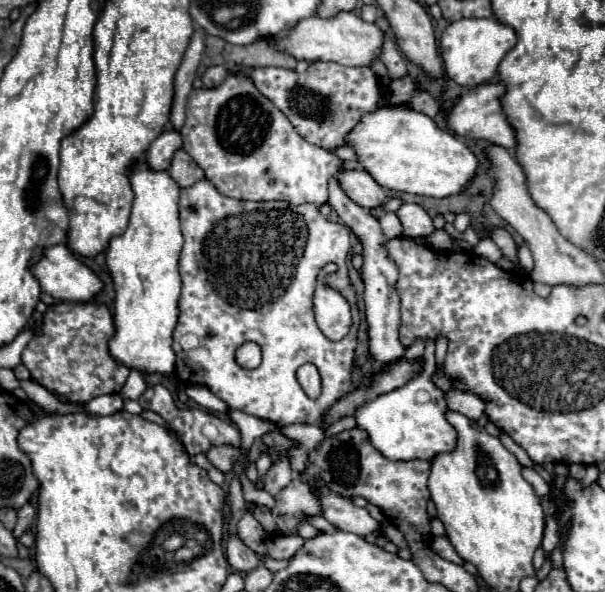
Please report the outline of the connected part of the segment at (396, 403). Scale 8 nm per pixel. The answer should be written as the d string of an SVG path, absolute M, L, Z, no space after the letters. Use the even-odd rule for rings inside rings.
M434 357L426 361L426 371L410 379L406 385L378 395L368 405L358 405L354 411L358 427L366 429L372 445L390 461L432 461L440 453L450 453L456 449L458 433L446 419L446 397L430 381L430 375L436 367Z

